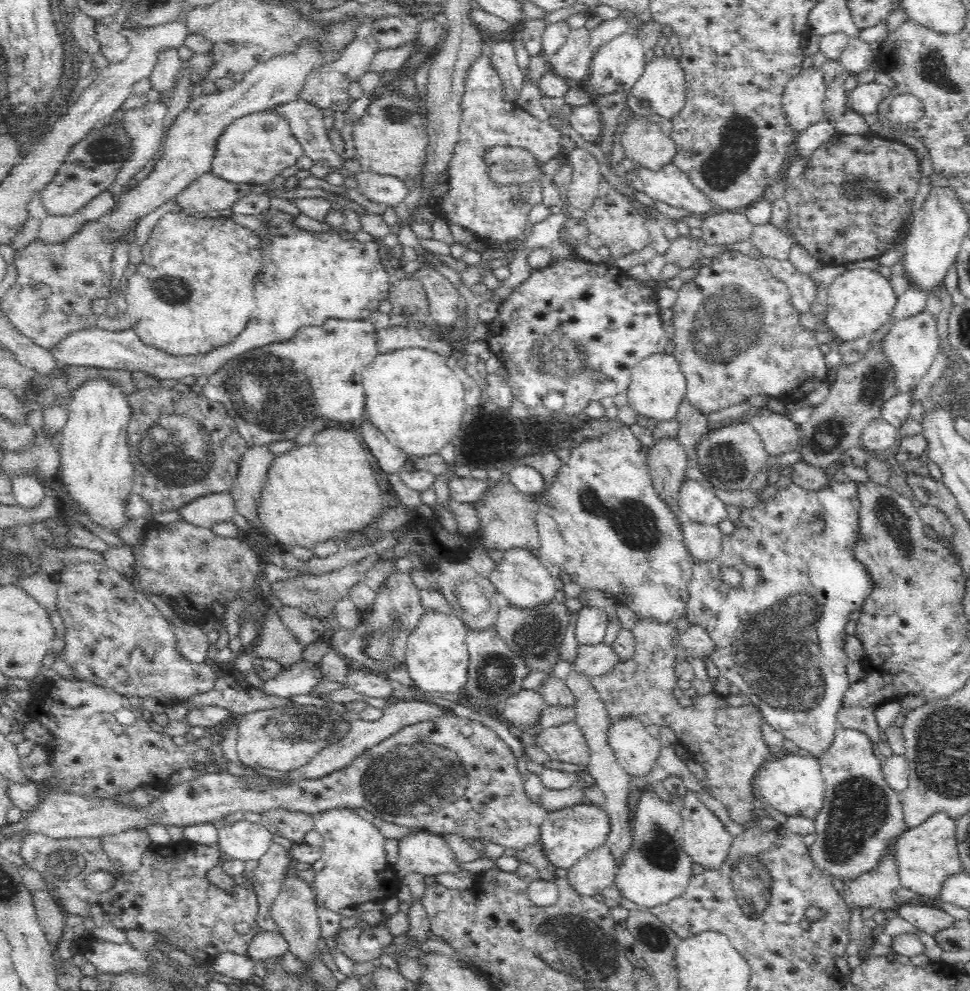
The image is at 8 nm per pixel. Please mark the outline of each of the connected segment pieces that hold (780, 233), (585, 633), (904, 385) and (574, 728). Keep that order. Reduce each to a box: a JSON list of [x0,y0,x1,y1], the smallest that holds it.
[[750,222,791,260],[576,607,610,644],[884,309,941,393],[533,720,590,764]]

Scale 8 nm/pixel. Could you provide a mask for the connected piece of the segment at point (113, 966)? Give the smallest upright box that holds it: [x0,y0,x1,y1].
[84,932,149,974]

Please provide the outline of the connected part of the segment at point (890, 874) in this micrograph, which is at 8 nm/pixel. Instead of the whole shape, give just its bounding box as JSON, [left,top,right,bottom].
[841,853,900,911]

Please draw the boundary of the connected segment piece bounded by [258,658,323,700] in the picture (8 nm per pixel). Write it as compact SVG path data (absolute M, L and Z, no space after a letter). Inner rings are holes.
M303 658L290 668L283 668L276 678L264 681L258 689L265 696L289 700L292 696L311 694L322 680L323 674L318 664Z

